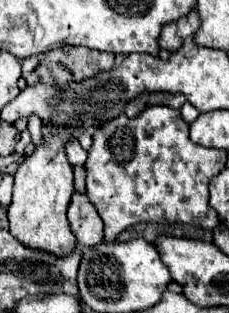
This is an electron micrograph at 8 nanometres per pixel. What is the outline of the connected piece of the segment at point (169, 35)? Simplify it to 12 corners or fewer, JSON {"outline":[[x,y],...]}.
{"outline":[[162,30],[160,48],[174,52],[182,46],[174,30]]}

